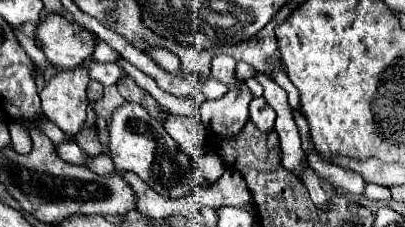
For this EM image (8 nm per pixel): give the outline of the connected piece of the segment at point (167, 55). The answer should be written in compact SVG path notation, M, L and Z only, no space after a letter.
M154 48L154 52L150 54L150 58L152 58L154 62L158 62L164 70L172 72L172 74L180 74L180 72L182 72L182 70L180 70L180 60L178 60L172 52L162 52L160 48Z

